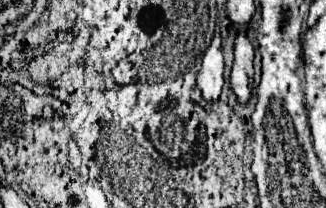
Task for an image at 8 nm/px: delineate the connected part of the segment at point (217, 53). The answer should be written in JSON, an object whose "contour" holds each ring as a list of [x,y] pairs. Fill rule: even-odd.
{"contour":[[[214,36],[208,52],[204,54],[202,68],[198,74],[198,88],[202,90],[202,96],[206,102],[214,102],[222,94],[224,84],[224,58],[222,58],[222,38]]]}

